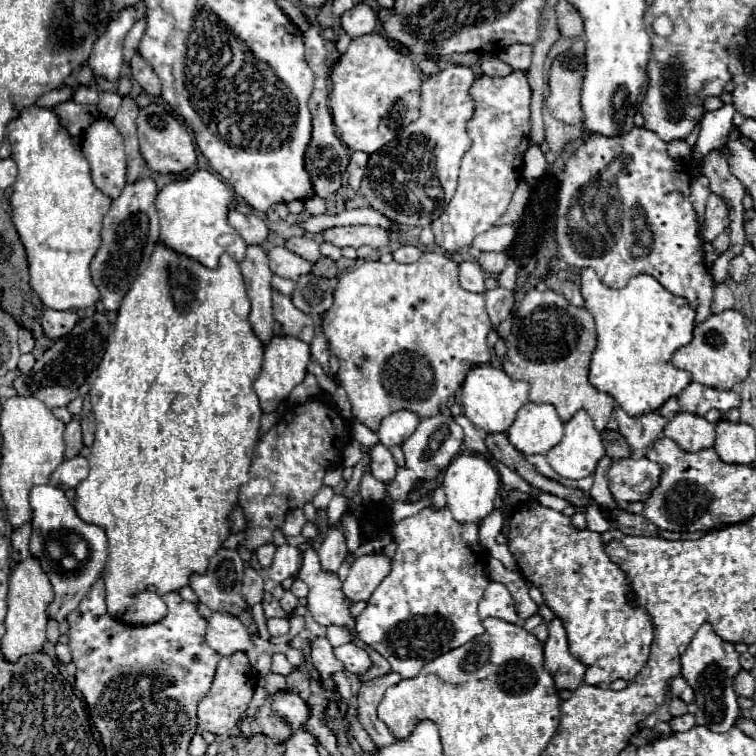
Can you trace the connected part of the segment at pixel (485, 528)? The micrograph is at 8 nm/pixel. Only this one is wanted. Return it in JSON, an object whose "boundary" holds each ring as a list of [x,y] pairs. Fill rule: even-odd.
{"boundary":[[[494,509],[480,527],[480,545],[484,545],[484,549],[490,549],[490,541],[496,539],[496,535],[502,531],[502,527],[504,527],[504,517],[498,509]]]}

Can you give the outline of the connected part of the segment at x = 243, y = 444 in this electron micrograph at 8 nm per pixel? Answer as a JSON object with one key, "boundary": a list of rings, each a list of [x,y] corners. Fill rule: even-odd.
{"boundary":[[[156,245],[148,269],[136,277],[130,291],[124,295],[122,305],[118,309],[118,319],[114,323],[112,335],[108,337],[106,353],[102,357],[102,363],[96,369],[96,379],[92,381],[90,391],[90,403],[92,413],[96,421],[96,435],[90,455],[90,473],[86,481],[78,483],[76,487],[76,513],[82,521],[88,521],[90,525],[98,525],[104,529],[108,539],[108,559],[104,565],[104,581],[106,581],[106,605],[108,613],[122,619],[124,623],[156,623],[160,621],[168,609],[160,595],[178,591],[184,585],[188,585],[188,579],[192,573],[204,573],[208,559],[222,547],[224,539],[230,535],[230,521],[228,515],[234,509],[238,501],[240,487],[250,481],[250,463],[252,463],[252,449],[258,443],[260,437],[260,401],[258,395],[252,389],[252,383],[256,381],[260,367],[262,367],[262,355],[264,355],[264,343],[256,337],[248,323],[250,315],[250,301],[246,297],[244,279],[240,273],[238,261],[224,253],[220,257],[220,263],[216,269],[208,269],[202,263],[194,261],[188,255],[176,253],[174,249],[166,245]],[[148,587],[154,587],[158,593],[146,593]]]}

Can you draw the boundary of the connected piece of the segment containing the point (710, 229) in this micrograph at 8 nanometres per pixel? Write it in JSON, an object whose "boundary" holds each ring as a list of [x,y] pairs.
{"boundary":[[[710,195],[706,203],[706,213],[704,213],[704,225],[702,225],[702,241],[710,243],[714,241],[726,227],[728,227],[728,209],[726,203],[718,195]]]}

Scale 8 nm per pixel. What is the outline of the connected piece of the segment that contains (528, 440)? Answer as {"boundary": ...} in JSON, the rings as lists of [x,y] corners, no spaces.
{"boundary":[[[526,403],[508,429],[510,443],[524,455],[546,455],[562,439],[564,423],[550,403]]]}

